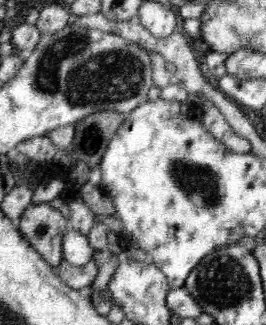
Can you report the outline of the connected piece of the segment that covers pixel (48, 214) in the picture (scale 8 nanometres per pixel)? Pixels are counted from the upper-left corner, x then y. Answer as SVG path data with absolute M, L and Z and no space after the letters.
M31 203L22 214L18 228L42 258L56 268L63 261L62 238L67 230L67 218L48 203Z

